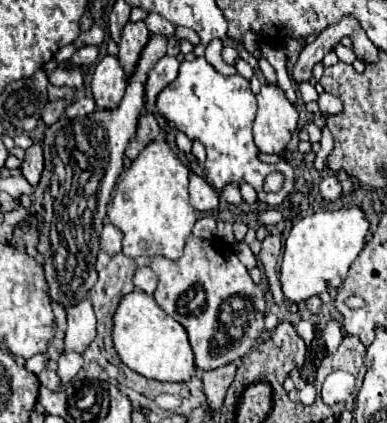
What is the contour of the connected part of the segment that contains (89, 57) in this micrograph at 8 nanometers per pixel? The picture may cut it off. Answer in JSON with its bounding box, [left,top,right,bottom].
[71,46,97,66]

